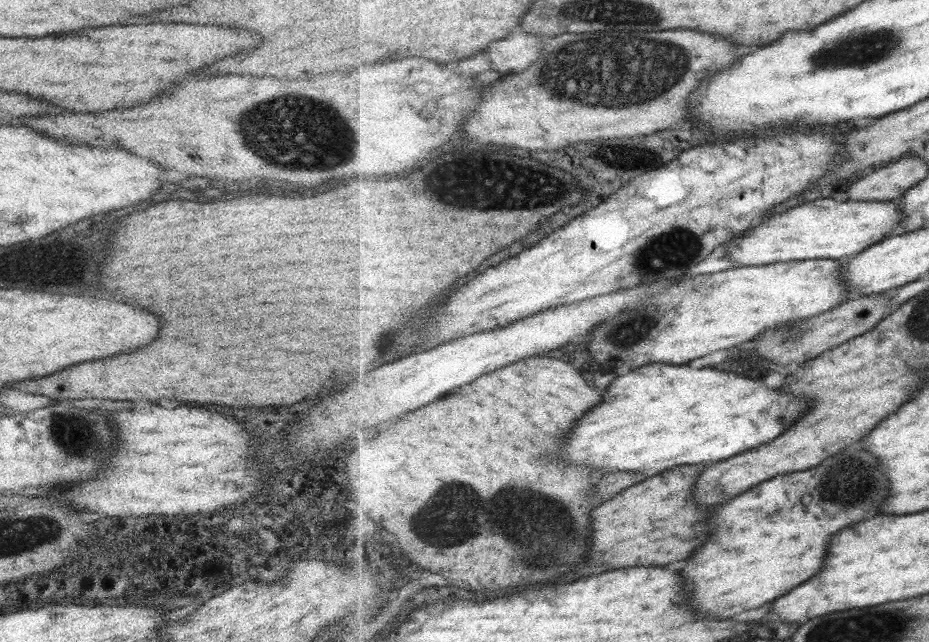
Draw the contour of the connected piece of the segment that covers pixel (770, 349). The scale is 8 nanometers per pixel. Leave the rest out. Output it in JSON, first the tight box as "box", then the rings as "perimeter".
{"box":[755,290,895,364],"perimeter":[[[895,290],[876,295],[852,297],[847,302],[835,306],[829,312],[821,312],[813,318],[785,322],[781,326],[769,328],[755,336],[755,350],[759,356],[775,364],[791,364],[791,362],[803,364],[821,356],[825,351],[831,350],[840,344],[853,338],[857,338],[865,332],[875,328],[889,313],[889,296],[895,294]]]}

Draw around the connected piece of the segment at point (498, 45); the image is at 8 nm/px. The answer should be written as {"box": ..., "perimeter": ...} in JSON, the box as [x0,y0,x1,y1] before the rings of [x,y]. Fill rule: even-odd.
{"box":[483,26,546,74],"perimeter":[[[518,26],[507,38],[489,44],[483,52],[489,56],[493,70],[501,74],[520,73],[527,70],[537,58],[541,58],[546,40]]]}

